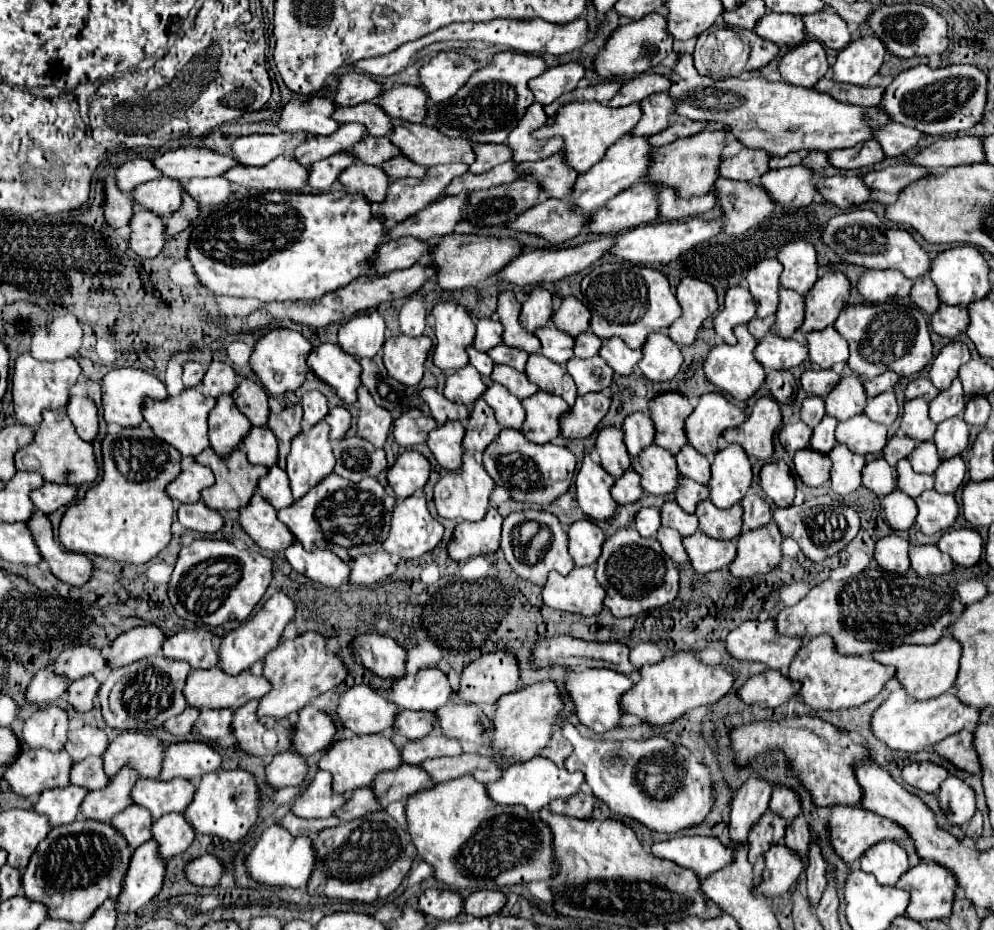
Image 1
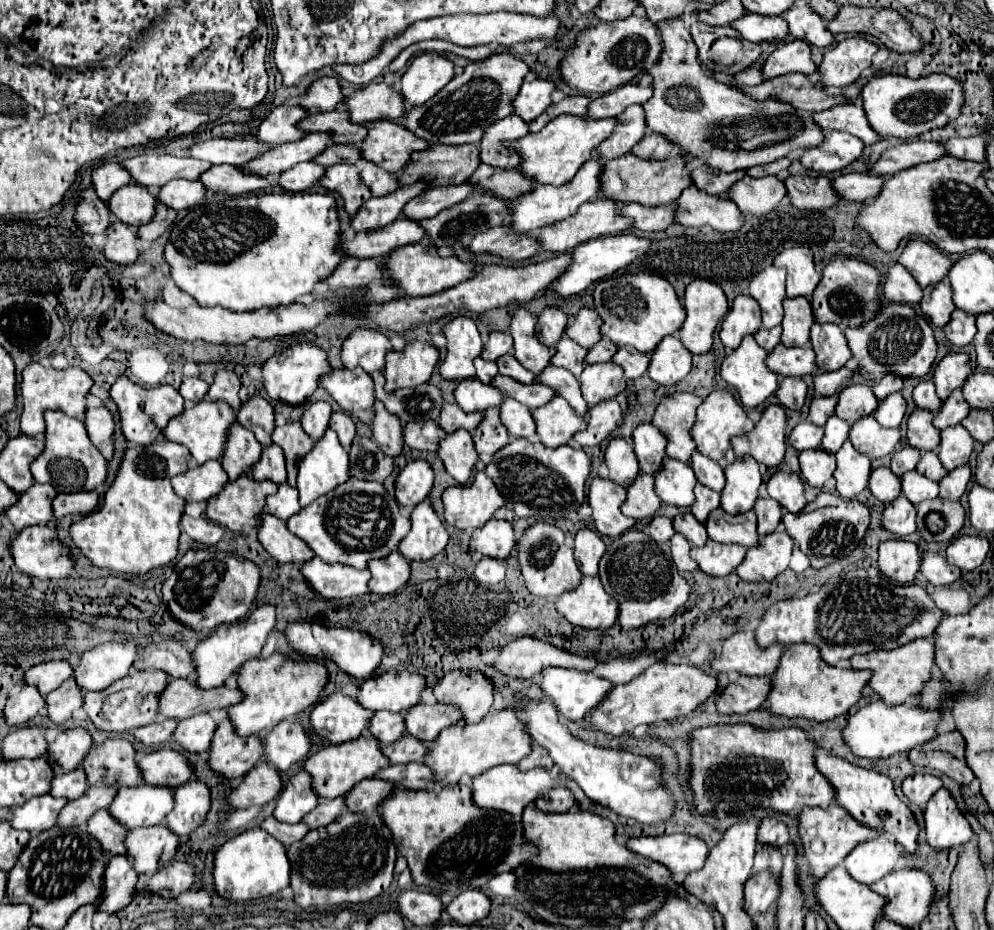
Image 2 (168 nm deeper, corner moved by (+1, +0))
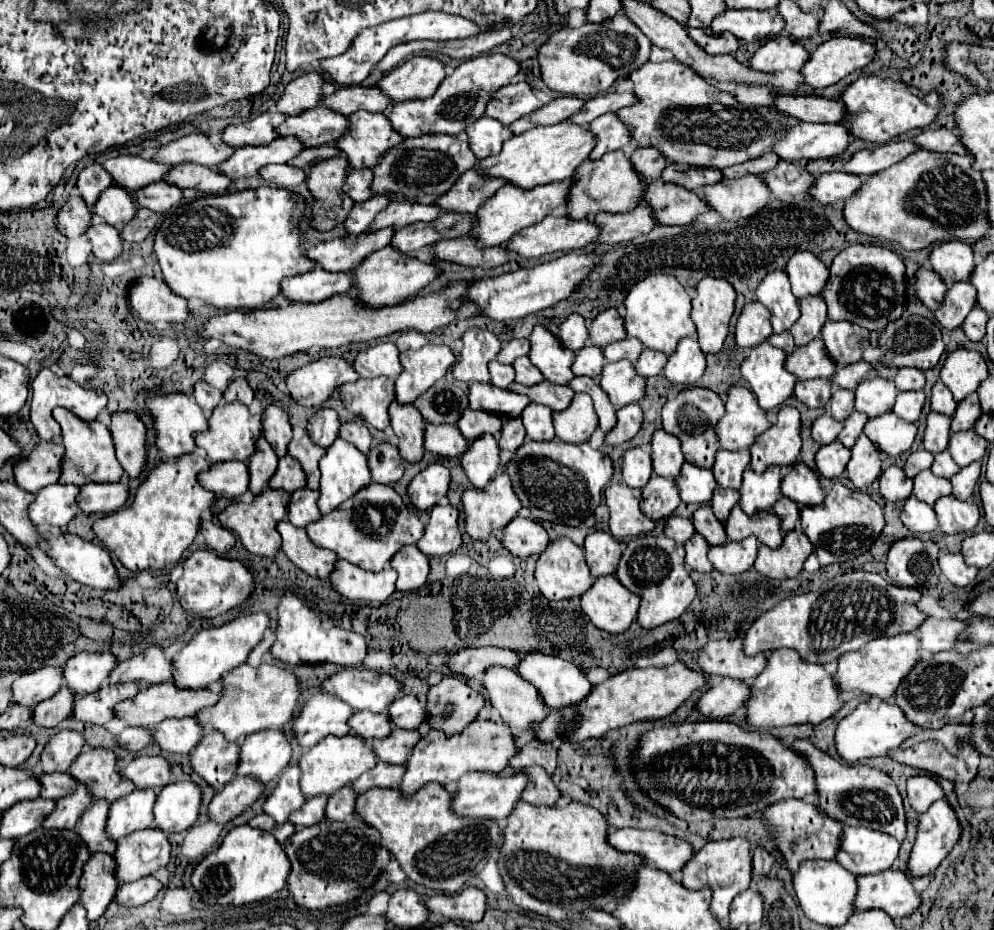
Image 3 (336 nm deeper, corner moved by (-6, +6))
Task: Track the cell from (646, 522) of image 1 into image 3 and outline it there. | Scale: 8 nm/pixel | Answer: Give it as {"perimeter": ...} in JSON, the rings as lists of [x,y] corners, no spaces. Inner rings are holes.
{"perimeter":[[[670,517],[664,529],[664,535],[674,539],[676,543],[686,543],[692,535],[694,535],[694,525],[692,521],[684,519],[684,517]]]}

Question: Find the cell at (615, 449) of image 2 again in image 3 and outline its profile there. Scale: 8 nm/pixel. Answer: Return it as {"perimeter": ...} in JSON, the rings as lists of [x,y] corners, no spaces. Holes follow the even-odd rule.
{"perimeter":[[[634,447],[634,449],[626,451],[622,473],[624,473],[624,481],[626,481],[628,487],[642,489],[648,483],[650,475],[652,475],[650,453],[640,449],[640,447]]]}

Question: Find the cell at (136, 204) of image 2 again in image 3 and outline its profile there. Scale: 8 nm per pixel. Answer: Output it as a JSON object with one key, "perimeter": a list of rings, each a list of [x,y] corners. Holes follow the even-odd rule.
{"perimeter":[[[108,187],[106,191],[100,193],[98,201],[92,205],[92,213],[100,217],[104,223],[116,227],[122,231],[122,227],[134,217],[136,205],[134,197],[130,197],[128,189],[118,189],[118,187]]]}

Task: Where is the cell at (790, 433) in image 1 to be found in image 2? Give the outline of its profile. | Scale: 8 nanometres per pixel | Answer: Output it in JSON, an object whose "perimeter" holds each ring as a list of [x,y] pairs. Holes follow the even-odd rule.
{"perimeter":[[[803,421],[789,433],[789,445],[795,447],[797,451],[817,449],[821,445],[821,437],[823,437],[823,427],[815,427],[813,423]]]}

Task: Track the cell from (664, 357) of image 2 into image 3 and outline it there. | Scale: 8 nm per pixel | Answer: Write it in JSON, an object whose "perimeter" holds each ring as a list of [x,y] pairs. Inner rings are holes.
{"perimeter":[[[684,337],[678,343],[676,353],[668,357],[668,363],[664,367],[664,375],[672,383],[696,383],[706,369],[706,357],[694,341],[694,337]]]}

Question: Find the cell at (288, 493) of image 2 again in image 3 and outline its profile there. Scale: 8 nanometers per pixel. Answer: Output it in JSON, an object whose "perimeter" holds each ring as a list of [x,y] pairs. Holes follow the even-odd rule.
{"perimeter":[[[300,489],[298,493],[294,493],[288,505],[288,521],[294,527],[308,527],[310,523],[322,519],[322,513],[318,509],[318,497],[320,491],[312,489]]]}

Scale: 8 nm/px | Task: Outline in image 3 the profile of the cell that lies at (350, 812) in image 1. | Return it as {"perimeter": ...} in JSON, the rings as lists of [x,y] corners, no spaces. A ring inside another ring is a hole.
{"perimeter":[[[312,797],[306,799],[306,803],[302,805],[302,809],[290,813],[290,823],[296,827],[304,827],[304,825],[316,825],[318,821],[322,821],[322,805],[326,805],[326,797]]]}

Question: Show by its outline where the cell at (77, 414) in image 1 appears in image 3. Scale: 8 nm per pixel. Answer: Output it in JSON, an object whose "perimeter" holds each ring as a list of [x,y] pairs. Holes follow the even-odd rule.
{"perimeter":[[[114,413],[110,431],[114,437],[118,461],[132,479],[138,479],[148,461],[146,425],[136,413]]]}

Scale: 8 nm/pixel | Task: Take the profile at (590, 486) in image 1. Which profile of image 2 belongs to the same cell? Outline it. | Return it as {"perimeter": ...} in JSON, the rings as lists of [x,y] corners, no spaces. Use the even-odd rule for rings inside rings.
{"perimeter":[[[593,477],[589,483],[589,507],[593,509],[593,521],[601,535],[617,537],[635,525],[635,519],[625,517],[619,505],[625,499],[625,489],[611,479]]]}

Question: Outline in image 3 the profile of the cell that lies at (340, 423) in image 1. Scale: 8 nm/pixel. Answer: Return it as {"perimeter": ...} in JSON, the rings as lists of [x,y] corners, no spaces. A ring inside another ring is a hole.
{"perimeter":[[[350,421],[340,427],[340,437],[348,443],[352,443],[362,453],[368,453],[372,449],[372,435],[368,427],[362,421]]]}

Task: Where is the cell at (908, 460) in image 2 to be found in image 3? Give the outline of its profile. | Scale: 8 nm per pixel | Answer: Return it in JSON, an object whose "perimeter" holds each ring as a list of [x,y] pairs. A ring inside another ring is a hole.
{"perimeter":[[[920,449],[920,451],[916,451],[916,453],[912,453],[912,455],[908,457],[908,461],[906,461],[906,465],[904,465],[904,473],[906,473],[910,479],[914,479],[916,473],[920,473],[920,471],[924,471],[924,469],[930,469],[932,463],[934,463],[934,455],[932,455],[932,453],[926,453],[924,449]]]}

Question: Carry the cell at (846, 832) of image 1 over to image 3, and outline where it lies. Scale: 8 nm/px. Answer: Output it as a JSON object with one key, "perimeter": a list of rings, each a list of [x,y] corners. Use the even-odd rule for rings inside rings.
{"perimeter":[[[782,799],[776,801],[774,805],[768,805],[760,813],[760,817],[764,821],[764,827],[772,831],[774,847],[776,851],[780,851],[788,871],[794,873],[794,869],[798,869],[798,863],[804,859],[824,859],[824,861],[834,859],[834,853],[838,851],[838,841],[842,837],[842,825],[818,813],[816,805],[804,803],[800,799]]]}

